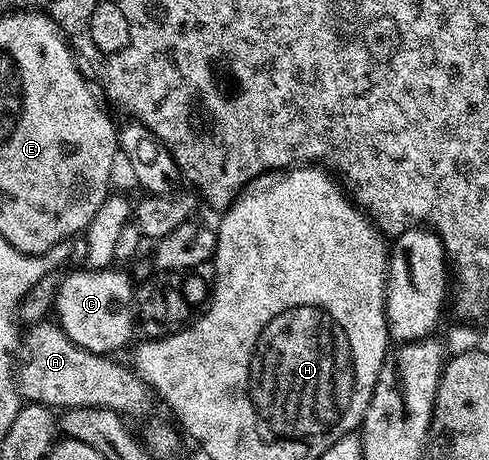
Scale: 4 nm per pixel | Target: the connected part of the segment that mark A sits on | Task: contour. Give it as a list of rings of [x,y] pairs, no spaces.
[[[43,322],[41,324],[32,324],[25,329],[24,335],[20,340],[20,359],[16,364],[16,383],[18,390],[23,401],[31,404],[45,404],[47,407],[53,410],[65,410],[68,408],[79,408],[80,406],[100,406],[101,408],[107,408],[113,412],[122,413],[123,417],[131,418],[130,416],[142,416],[150,408],[150,400],[152,401],[152,393],[150,388],[147,386],[137,372],[134,371],[133,367],[127,366],[126,368],[122,364],[117,364],[114,358],[109,355],[100,352],[89,352],[84,350],[80,346],[76,346],[76,342],[72,342],[72,338],[68,338],[68,334],[64,334],[64,330],[58,327],[57,323],[54,322]]]

